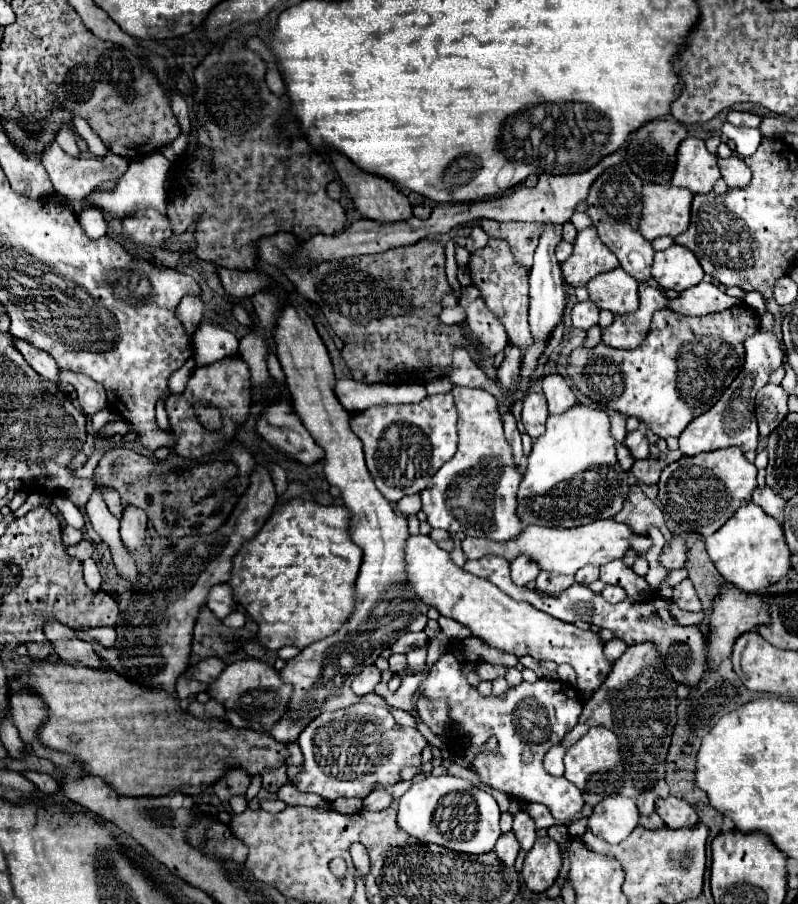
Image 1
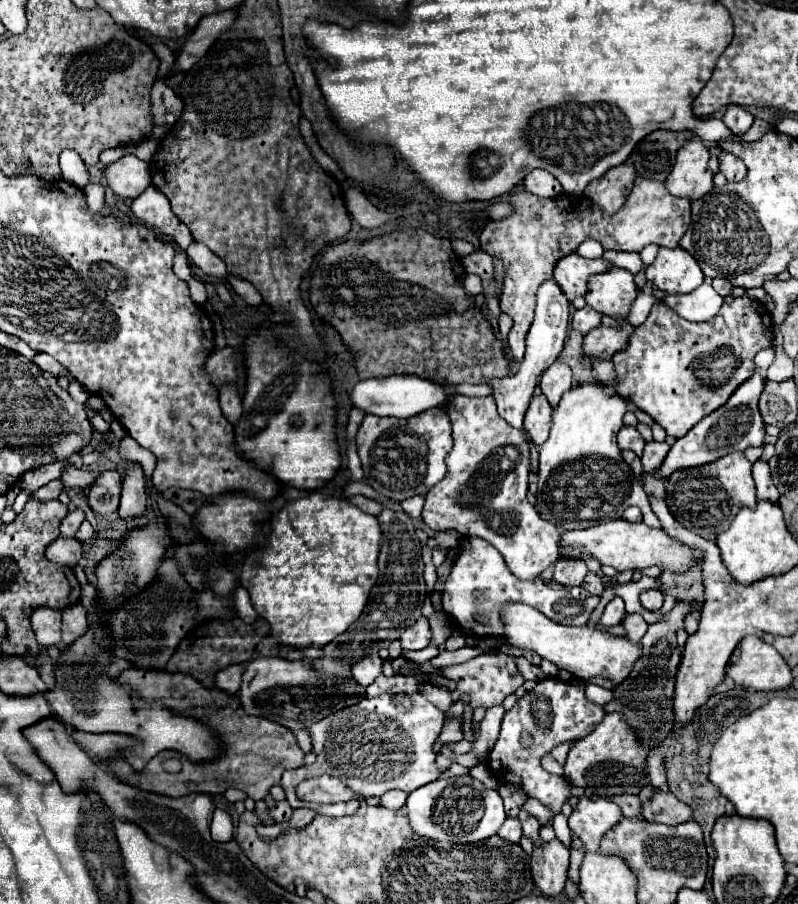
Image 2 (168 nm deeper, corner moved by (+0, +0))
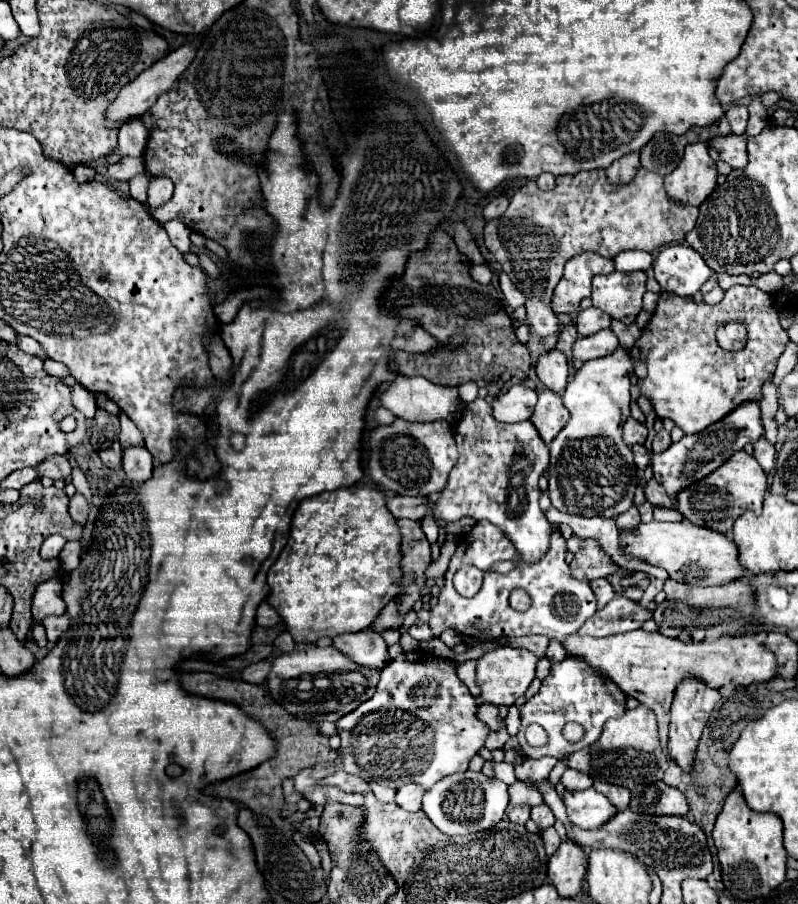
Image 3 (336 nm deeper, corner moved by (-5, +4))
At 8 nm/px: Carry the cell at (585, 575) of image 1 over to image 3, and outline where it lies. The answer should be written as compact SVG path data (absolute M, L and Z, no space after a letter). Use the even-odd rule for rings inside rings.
M597 578L597 580L591 580L589 582L595 596L597 596L597 608L601 610L607 602L611 602L611 598L615 598L615 592L613 592L613 586L609 584L607 578Z

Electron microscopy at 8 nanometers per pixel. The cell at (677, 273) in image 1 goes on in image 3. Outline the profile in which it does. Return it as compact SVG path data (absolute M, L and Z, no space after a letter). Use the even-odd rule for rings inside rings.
M685 244L663 248L655 258L653 270L661 288L677 296L693 296L713 274L701 254Z

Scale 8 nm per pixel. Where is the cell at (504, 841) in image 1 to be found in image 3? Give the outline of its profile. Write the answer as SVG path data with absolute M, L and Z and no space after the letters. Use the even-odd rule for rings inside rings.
M513 806L509 810L509 820L515 824L525 824L529 820L529 810L531 806Z

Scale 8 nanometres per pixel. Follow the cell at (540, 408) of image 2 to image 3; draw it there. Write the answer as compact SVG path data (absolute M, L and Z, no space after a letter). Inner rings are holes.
M551 390L539 392L539 402L535 406L531 422L535 424L543 442L549 444L559 434L559 430L563 430L563 426L569 422L569 412L563 406L561 396L553 394Z

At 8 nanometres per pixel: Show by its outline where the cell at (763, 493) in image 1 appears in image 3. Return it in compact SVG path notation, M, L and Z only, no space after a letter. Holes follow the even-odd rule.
M759 438L759 442L753 444L755 452L755 460L761 464L761 468L767 472L767 474L773 474L773 466L775 466L775 446L771 442L767 442L767 438Z

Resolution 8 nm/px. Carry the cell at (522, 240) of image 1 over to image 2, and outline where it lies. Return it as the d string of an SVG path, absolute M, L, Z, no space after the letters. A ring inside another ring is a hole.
M636 178L634 190L630 194L630 198L626 200L626 204L622 206L622 210L618 210L614 216L604 216L596 204L592 204L586 196L562 196L562 198L538 198L526 190L518 190L510 196L510 202L516 204L516 212L500 222L488 222L480 234L480 246L484 252L488 252L490 256L498 256L504 262L506 268L506 276L504 276L504 288L502 288L502 298L500 298L500 310L504 314L508 314L512 318L512 330L508 334L508 346L510 346L510 354L512 354L512 362L522 362L524 356L524 340L526 340L526 332L532 324L532 316L534 316L534 304L536 304L536 290L540 286L542 280L546 280L552 274L554 264L564 258L566 254L574 252L576 246L586 240L586 238L594 238L598 240L604 248L612 248L612 250L622 250L622 252L640 252L644 246L648 244L658 244L658 246L666 246L666 248L676 248L678 240L682 238L682 234L686 232L688 224L690 224L690 200L688 198L676 198L672 196L666 186L662 182L654 182L654 180L644 180L644 178Z

